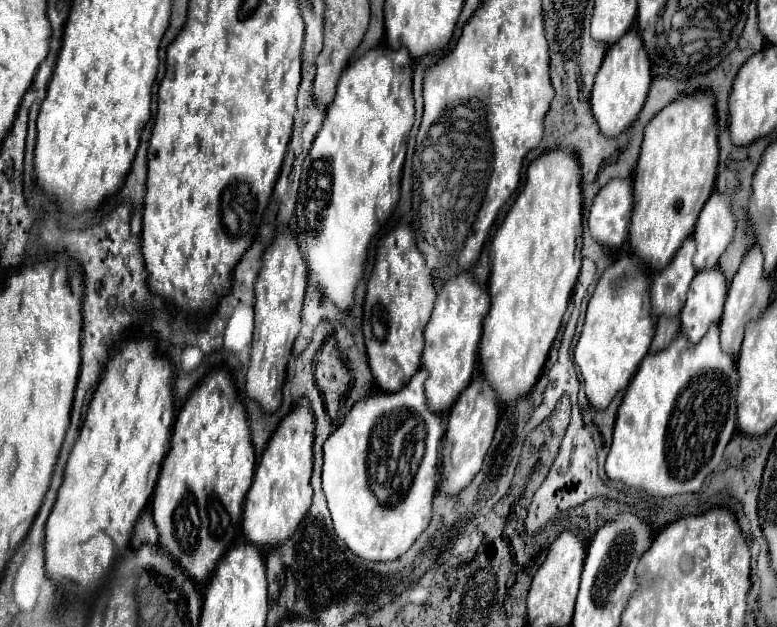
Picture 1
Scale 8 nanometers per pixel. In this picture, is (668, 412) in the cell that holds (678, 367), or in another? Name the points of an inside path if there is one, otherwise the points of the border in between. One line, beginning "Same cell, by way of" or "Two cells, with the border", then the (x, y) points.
Same cell, by way of (667, 411)

